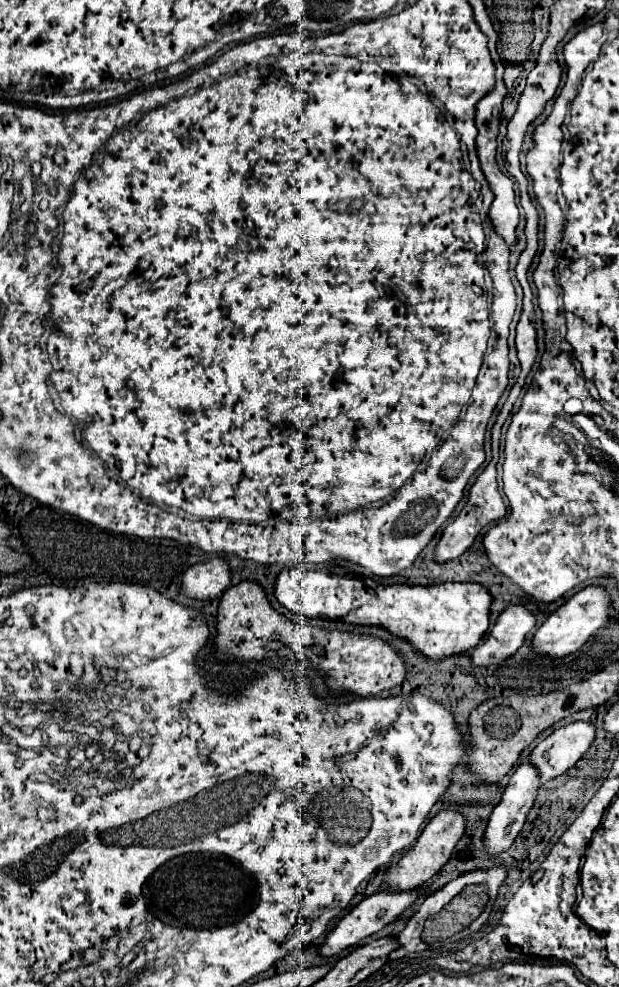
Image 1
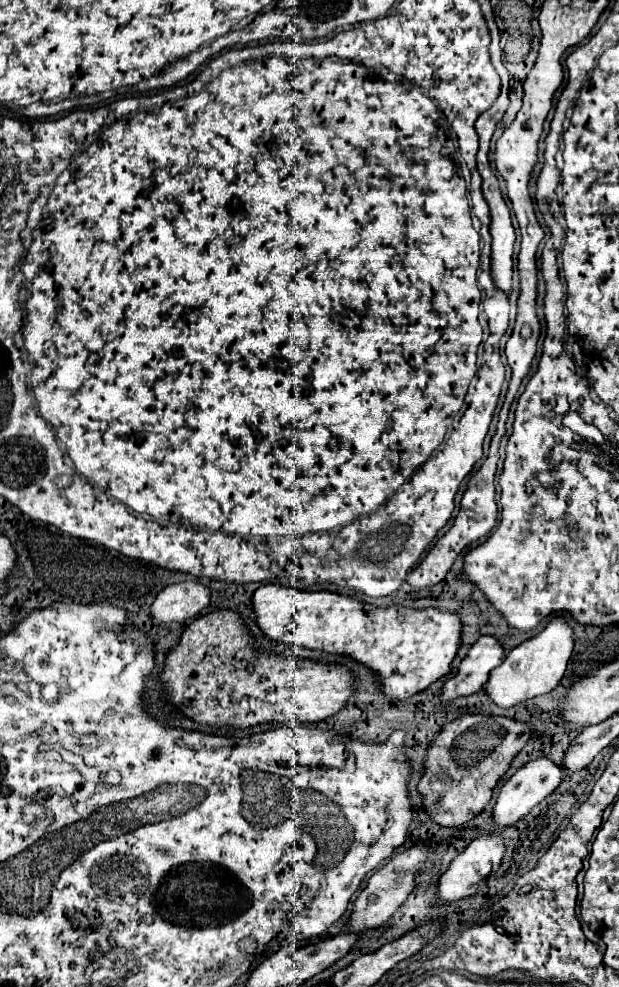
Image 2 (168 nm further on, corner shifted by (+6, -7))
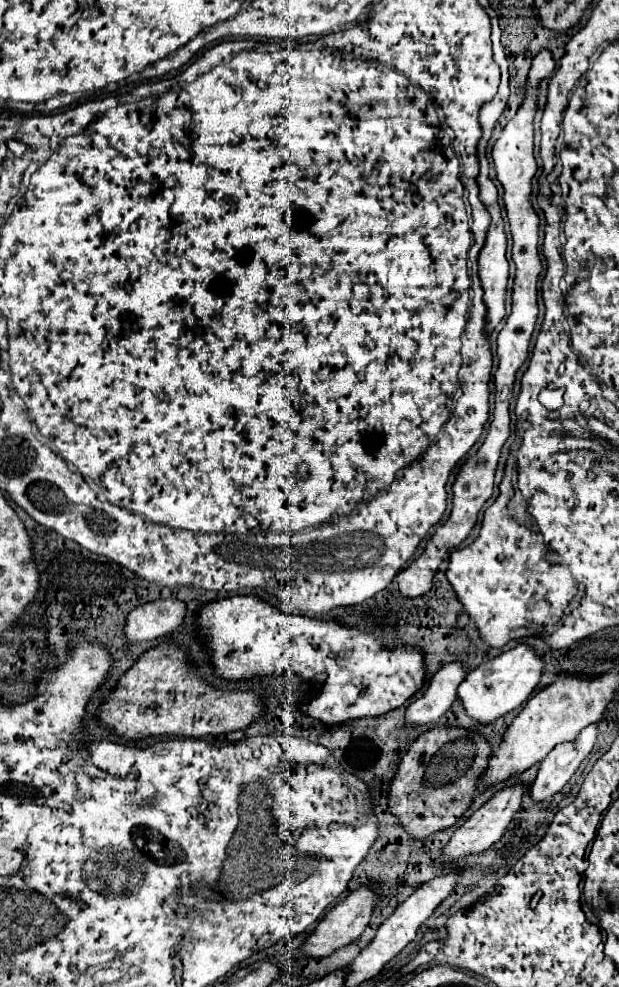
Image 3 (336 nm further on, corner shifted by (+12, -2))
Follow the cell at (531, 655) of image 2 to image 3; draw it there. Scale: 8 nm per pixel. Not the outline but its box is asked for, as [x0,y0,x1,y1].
[457,645,543,723]

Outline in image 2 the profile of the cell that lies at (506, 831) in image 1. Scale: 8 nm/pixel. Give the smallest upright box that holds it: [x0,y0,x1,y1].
[435,834,505,902]

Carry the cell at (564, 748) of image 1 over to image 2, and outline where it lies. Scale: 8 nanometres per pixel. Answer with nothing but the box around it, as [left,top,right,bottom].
[491,758,561,826]

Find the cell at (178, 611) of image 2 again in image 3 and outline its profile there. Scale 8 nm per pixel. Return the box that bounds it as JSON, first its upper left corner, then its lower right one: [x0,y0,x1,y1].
[125,599,187,643]

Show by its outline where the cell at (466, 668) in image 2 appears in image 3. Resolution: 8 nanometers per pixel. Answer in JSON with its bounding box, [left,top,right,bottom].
[405,661,469,727]

